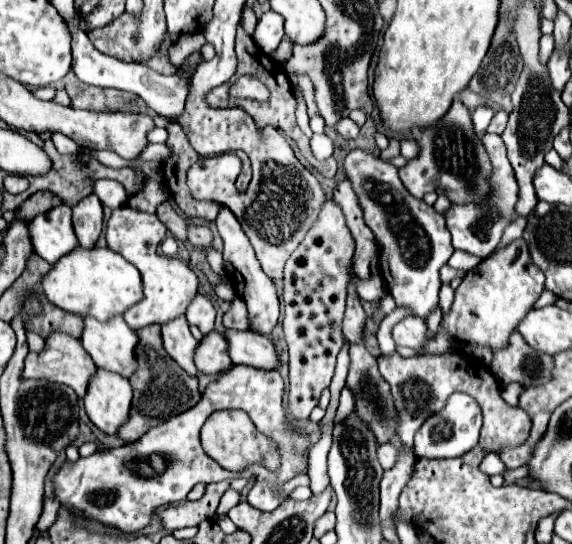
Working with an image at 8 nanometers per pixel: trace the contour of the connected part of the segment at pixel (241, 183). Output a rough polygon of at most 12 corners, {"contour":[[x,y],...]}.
{"contour":[[235,152],[242,161],[242,169],[236,180],[240,191],[245,191],[252,177],[247,154]]}

